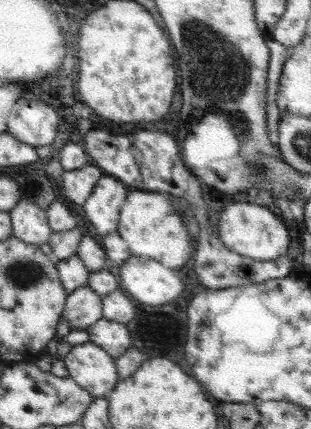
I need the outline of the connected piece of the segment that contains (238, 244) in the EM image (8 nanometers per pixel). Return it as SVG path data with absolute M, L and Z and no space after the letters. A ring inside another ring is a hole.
M252 193L242 195L240 199L230 199L228 205L222 207L220 219L218 219L218 239L226 247L226 251L240 255L244 259L252 261L276 261L278 257L288 253L288 231L282 225L278 213L274 207L260 207L254 203Z

